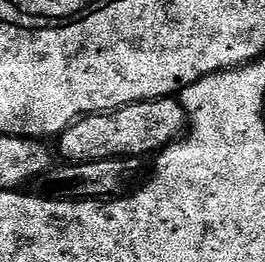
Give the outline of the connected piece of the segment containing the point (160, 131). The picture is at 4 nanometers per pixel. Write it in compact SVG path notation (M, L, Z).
M175 97L135 102L117 110L103 110L101 114L86 114L76 119L58 135L59 157L65 163L71 163L155 155L169 143L177 141L185 130L184 108Z

